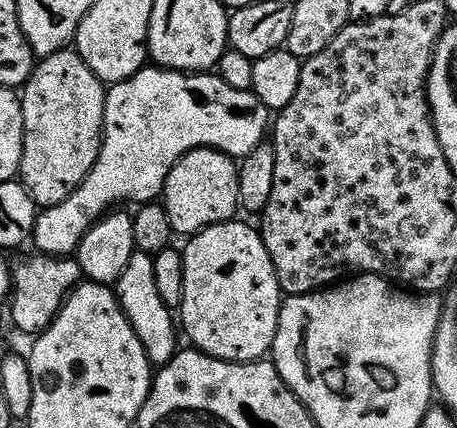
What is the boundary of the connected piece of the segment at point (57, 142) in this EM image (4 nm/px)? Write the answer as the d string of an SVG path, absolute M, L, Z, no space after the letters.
M62 48L54 54L46 54L34 65L29 79L20 87L23 112L23 152L19 180L27 188L38 207L54 206L59 200L67 200L83 176L95 164L95 156L101 147L101 125L105 115L106 87L91 72L88 64L73 48Z

